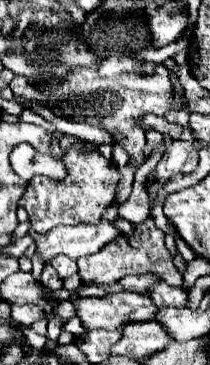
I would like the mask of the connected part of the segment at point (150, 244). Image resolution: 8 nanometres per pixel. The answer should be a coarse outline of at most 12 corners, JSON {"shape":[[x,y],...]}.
{"shape":[[153,219],[77,259],[85,285],[155,273],[181,285]]}

